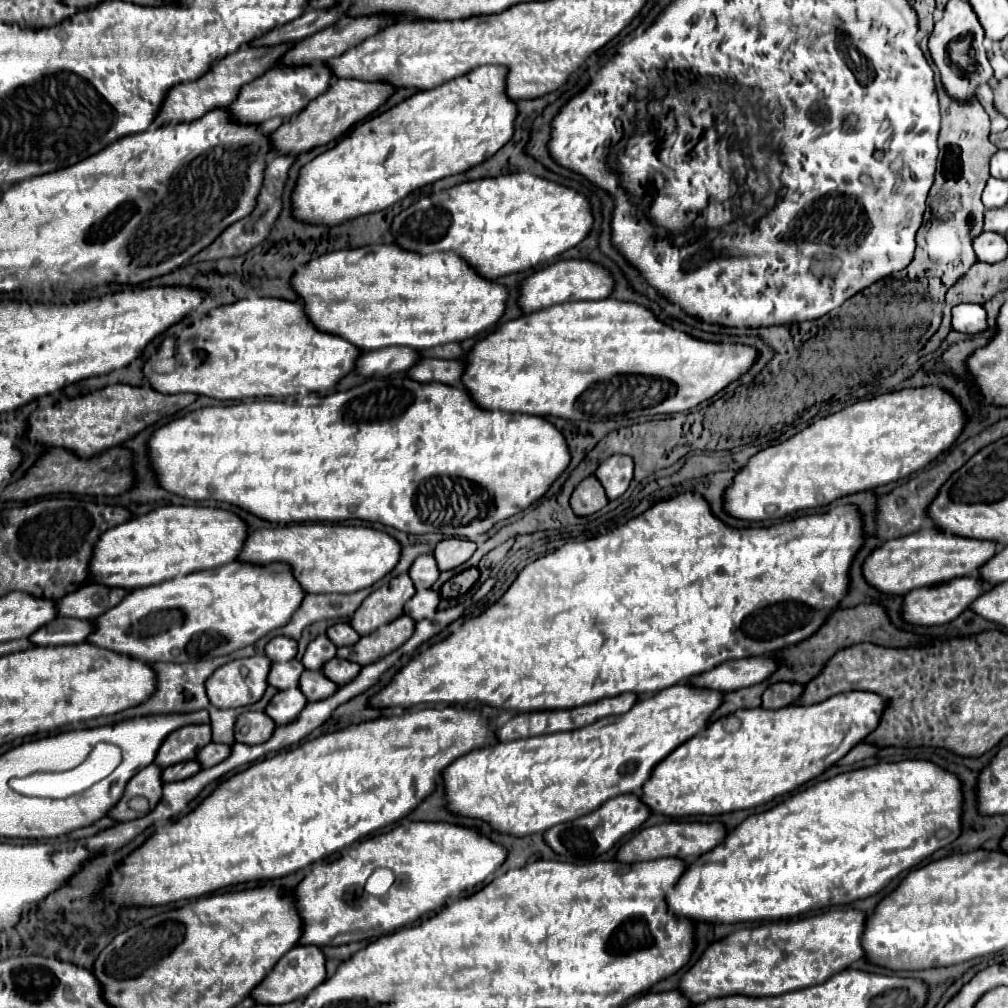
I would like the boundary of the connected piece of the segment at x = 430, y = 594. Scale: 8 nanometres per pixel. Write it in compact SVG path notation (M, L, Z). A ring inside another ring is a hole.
M432 589L428 591L418 591L410 601L408 605L404 605L404 613L408 617L412 617L414 621L420 621L420 619L432 619L434 613L436 613L436 607L440 603L440 595Z

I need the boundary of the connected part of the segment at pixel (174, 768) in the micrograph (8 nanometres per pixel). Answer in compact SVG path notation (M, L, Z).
M184 761L180 765L170 765L170 767L164 769L164 781L166 783L182 781L182 779L188 779L188 777L196 775L200 769L202 769L202 765L198 761Z

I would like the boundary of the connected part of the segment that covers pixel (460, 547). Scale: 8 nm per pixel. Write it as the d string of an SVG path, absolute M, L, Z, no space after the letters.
M452 537L452 539L444 539L436 545L434 559L436 559L440 571L450 571L450 569L466 563L474 551L476 551L476 543L472 543L468 539Z

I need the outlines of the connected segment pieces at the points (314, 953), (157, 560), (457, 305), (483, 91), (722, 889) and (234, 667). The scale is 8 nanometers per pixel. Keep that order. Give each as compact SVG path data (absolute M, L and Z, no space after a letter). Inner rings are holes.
M298 945L296 949L292 949L292 953L286 953L280 959L280 965L276 965L276 969L272 969L272 973L260 983L260 989L252 991L252 997L258 1003L266 1005L280 1005L296 999L306 999L310 991L324 979L326 979L326 957L322 949L316 945Z
M168 505L140 515L100 537L92 557L92 581L110 587L140 589L176 575L212 569L238 559L248 539L248 523L220 507Z
M366 245L356 249L340 249L312 259L306 267L296 271L292 287L306 303L306 313L328 333L336 333L350 341L352 345L374 351L390 345L404 345L414 349L430 349L436 345L430 343L452 343L476 337L482 331L488 331L500 321L506 311L508 287L488 281L478 275L456 253L430 253L420 255L406 251L398 245Z
M484 65L434 89L418 91L396 107L358 123L336 147L318 155L300 169L292 195L294 215L306 223L336 225L358 215L382 211L418 187L464 173L484 163L514 137L514 121L520 111L514 99L510 99L506 93L506 79L508 67Z
M906 759L898 763L878 763L872 767L862 767L850 773L840 773L832 779L820 781L800 793L794 793L780 805L752 815L746 821L742 821L738 827L734 827L724 843L720 843L716 849L704 853L698 857L686 871L684 875L676 881L676 887L668 893L668 905L670 909L680 915L680 917L692 917L694 921L710 921L710 923L736 923L736 921L766 921L766 919L792 919L792 917L802 917L814 909L828 909L834 905L846 905L856 899L864 899L868 895L874 895L882 891L894 877L900 873L916 867L924 859L928 859L932 853L938 849L950 845L952 841L958 839L962 833L962 813L964 813L964 793L962 793L962 781L958 775L942 769L940 765L926 761L926 759Z
M254 655L248 659L234 659L222 667L218 667L206 681L206 693L214 707L218 709L236 709L246 707L262 699L266 687L268 687L268 673L270 673L272 661L268 661L266 655Z

